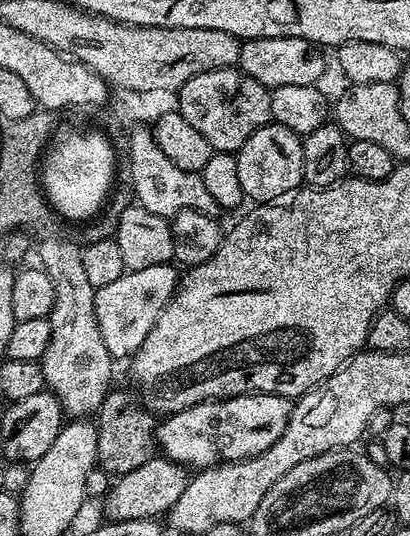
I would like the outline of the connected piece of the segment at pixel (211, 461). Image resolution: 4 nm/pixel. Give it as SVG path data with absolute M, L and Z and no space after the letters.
M250 394L232 396L226 400L204 400L203 403L191 406L187 410L179 410L171 416L164 417L158 423L155 444L165 459L173 460L186 469L215 468L230 460L246 460L270 448L284 434L290 411L291 400L287 396Z

